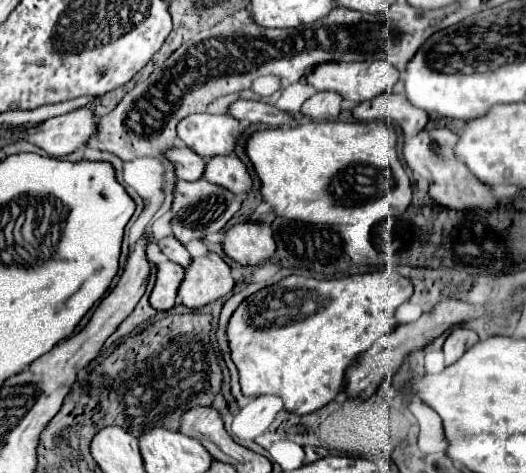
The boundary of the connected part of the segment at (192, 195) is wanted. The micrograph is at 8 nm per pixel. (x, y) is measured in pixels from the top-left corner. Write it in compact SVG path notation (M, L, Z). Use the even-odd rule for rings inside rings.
M205 178L195 180L195 182L185 182L185 180L177 180L175 182L175 190L173 190L173 220L171 220L171 228L173 228L173 236L179 242L187 242L193 238L203 238L209 232L221 232L223 226L237 214L241 206L241 196L207 182Z

